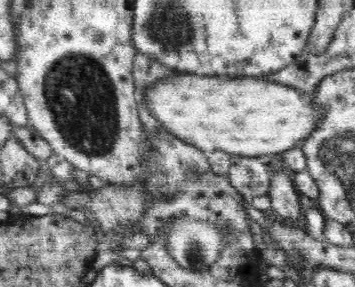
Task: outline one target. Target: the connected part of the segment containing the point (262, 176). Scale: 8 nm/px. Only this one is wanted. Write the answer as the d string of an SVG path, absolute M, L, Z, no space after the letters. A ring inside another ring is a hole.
M230 158L228 180L247 200L267 194L270 177L260 158Z

